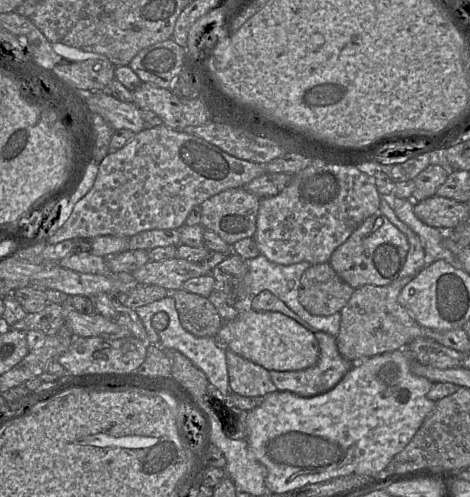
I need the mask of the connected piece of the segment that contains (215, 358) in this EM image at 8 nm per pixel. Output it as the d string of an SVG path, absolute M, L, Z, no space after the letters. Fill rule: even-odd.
M172 293L168 294L165 298L138 307L135 309L135 312L144 325L147 334L146 342L148 344L159 345L163 349L174 349L179 351L206 375L209 383L214 386L223 397L228 397L232 393L227 372L227 349L220 344L215 337L198 337L183 328L180 323ZM157 312L165 312L169 317L168 326L160 332L155 330L151 323L153 315Z

